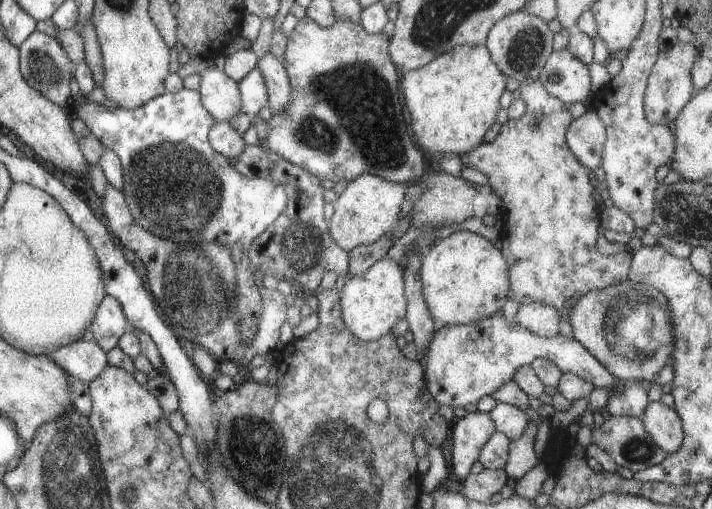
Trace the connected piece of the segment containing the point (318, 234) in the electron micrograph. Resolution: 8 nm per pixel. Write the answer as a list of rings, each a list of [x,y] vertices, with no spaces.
[[[246,145],[243,152],[235,158],[235,172],[251,177],[263,177],[276,180],[287,190],[287,206],[277,218],[265,227],[251,242],[247,256],[251,264],[250,271],[260,268],[262,276],[273,272],[276,277],[287,280],[299,280],[307,290],[315,290],[319,286],[321,276],[327,270],[345,279],[351,276],[348,269],[348,252],[344,251],[331,237],[328,222],[323,217],[323,187],[319,180],[308,170],[287,162],[272,150],[261,145]]]

